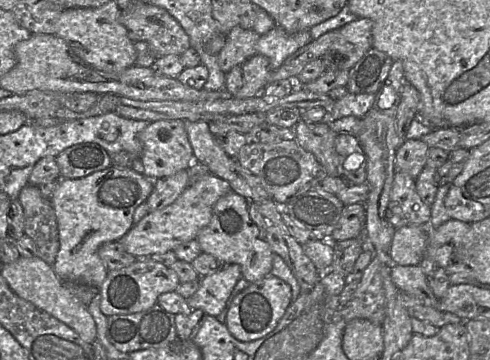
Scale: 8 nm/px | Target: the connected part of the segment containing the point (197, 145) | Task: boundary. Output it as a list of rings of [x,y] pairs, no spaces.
[[[185,121],[185,129],[194,154],[194,162],[208,167],[209,172],[229,182],[233,192],[248,201],[258,202],[271,199],[259,178],[244,169],[230,157],[209,132],[207,122]]]

